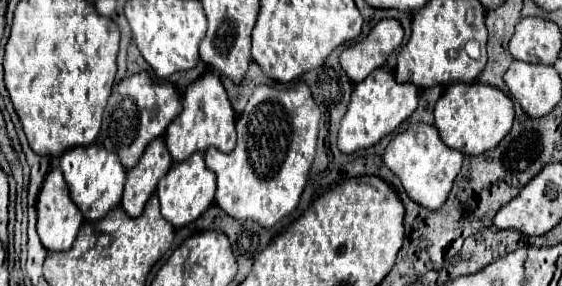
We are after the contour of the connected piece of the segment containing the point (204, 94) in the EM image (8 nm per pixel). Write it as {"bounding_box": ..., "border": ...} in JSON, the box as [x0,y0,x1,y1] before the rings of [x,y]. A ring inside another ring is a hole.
{"bounding_box":[164,72,236,162],"border":[[[212,72],[202,74],[198,80],[188,84],[182,96],[182,114],[166,128],[164,142],[174,158],[174,162],[186,160],[194,152],[204,152],[210,146],[216,146],[222,152],[232,152],[236,144],[236,130],[234,130],[234,110],[230,106],[228,94],[220,82],[220,78]]]}

